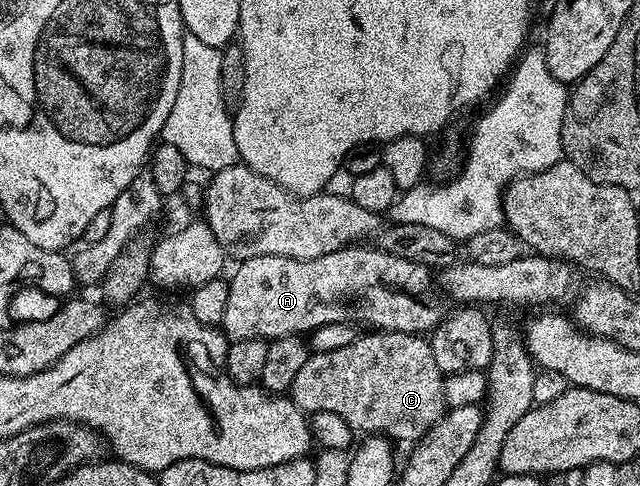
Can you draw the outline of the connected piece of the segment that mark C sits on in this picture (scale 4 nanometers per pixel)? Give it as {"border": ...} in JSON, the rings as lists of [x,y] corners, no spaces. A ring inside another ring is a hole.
{"border":[[[379,331],[359,334],[352,345],[332,349],[332,353],[313,352],[310,359],[304,361],[300,373],[296,373],[296,381],[292,381],[288,395],[304,412],[340,413],[355,433],[377,433],[391,441],[417,441],[432,429],[432,425],[441,421],[447,410],[443,378],[440,365],[436,365],[436,357],[432,357],[430,344],[422,335]]]}

